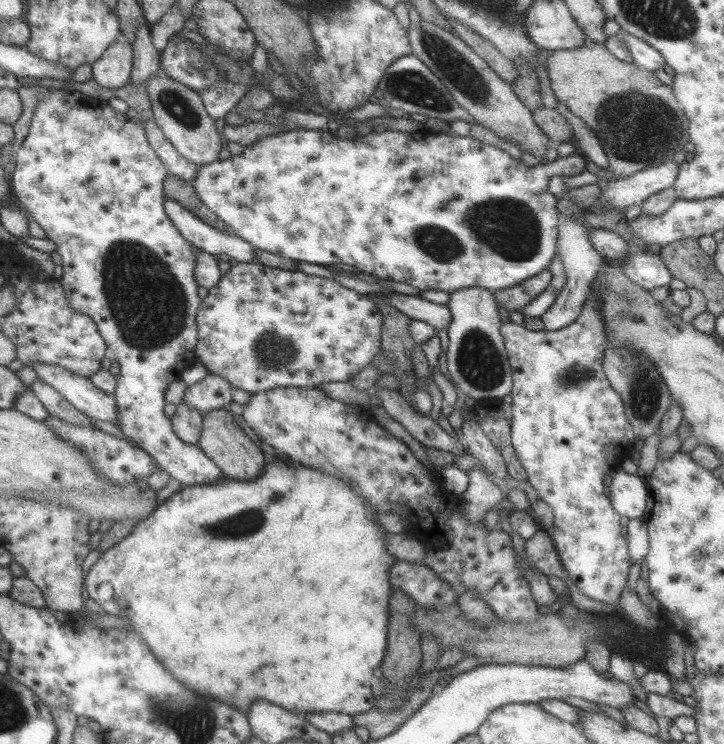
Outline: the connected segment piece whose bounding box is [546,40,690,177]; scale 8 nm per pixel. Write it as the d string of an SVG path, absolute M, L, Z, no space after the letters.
M586 40L569 50L553 50L546 58L549 86L556 101L583 120L596 135L595 139L608 159L613 176L628 177L640 170L671 161L676 152L683 151L688 140L688 121L670 86L663 84L653 71L615 58L604 45Z

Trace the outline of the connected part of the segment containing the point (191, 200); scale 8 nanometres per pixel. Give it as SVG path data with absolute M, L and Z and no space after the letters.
M167 175L163 180L163 195L165 199L173 199L183 208L186 208L196 216L199 220L203 220L205 224L209 224L221 232L228 232L228 226L211 210L209 210L197 197L192 187L186 181L176 178L177 176Z

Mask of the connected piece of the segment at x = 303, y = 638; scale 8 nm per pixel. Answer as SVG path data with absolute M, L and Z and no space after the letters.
M279 454L279 458L274 457L273 461L265 463L261 474L253 480L238 481L224 476L209 484L181 486L177 492L158 503L147 517L137 522L125 538L100 553L87 570L83 585L89 598L99 604L105 614L124 618L126 623L131 623L131 632L149 646L165 670L169 670L185 688L195 694L225 702L244 713L249 710L249 704L255 702L253 698L265 698L267 702L294 713L364 713L374 708L371 682L387 649L388 603L392 591L389 567L393 561L397 561L385 550L385 535L388 532L376 523L375 516L377 512L367 506L355 494L353 486L343 478L301 466Z

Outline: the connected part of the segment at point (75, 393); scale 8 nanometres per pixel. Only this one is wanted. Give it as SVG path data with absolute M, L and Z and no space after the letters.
M31 362L31 367L37 379L57 390L73 408L95 420L111 422L115 425L117 405L114 396L95 388L89 378L45 362Z

